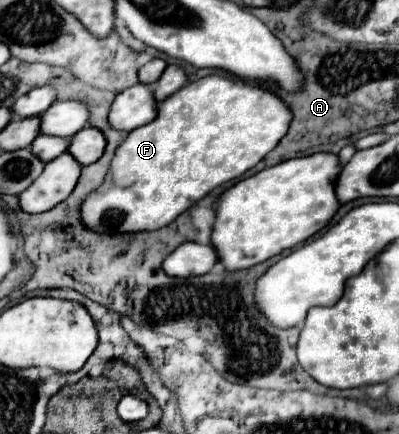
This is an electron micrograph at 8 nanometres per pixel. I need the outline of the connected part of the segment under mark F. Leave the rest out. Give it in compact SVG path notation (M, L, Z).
M205 76L189 82L167 100L157 104L157 118L141 128L135 128L115 150L111 166L103 184L93 190L81 204L81 222L87 230L97 234L117 234L121 220L121 234L159 230L171 224L189 206L209 194L213 188L239 178L253 168L277 142L285 136L291 122L289 108L271 92L227 76Z

